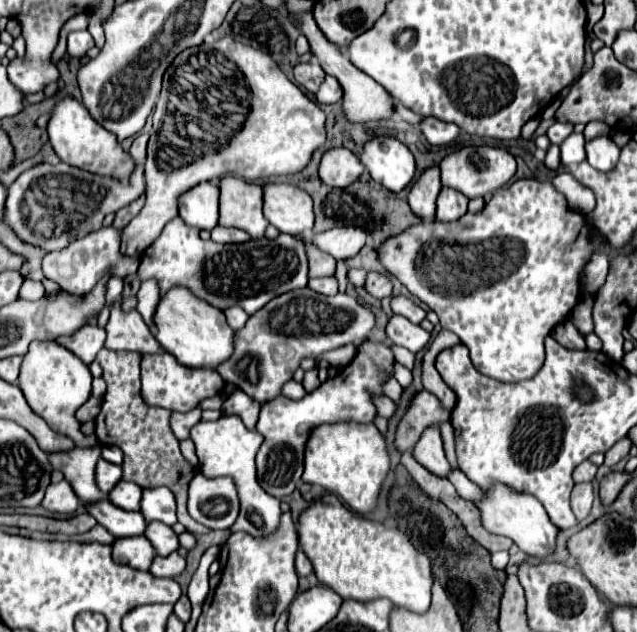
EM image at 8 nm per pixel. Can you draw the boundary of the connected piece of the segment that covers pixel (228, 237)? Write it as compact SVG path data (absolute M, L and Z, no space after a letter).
M217 225L217 227L211 231L211 239L217 241L217 243L245 243L245 241L249 241L251 237L249 237L245 231L241 231L241 229Z

